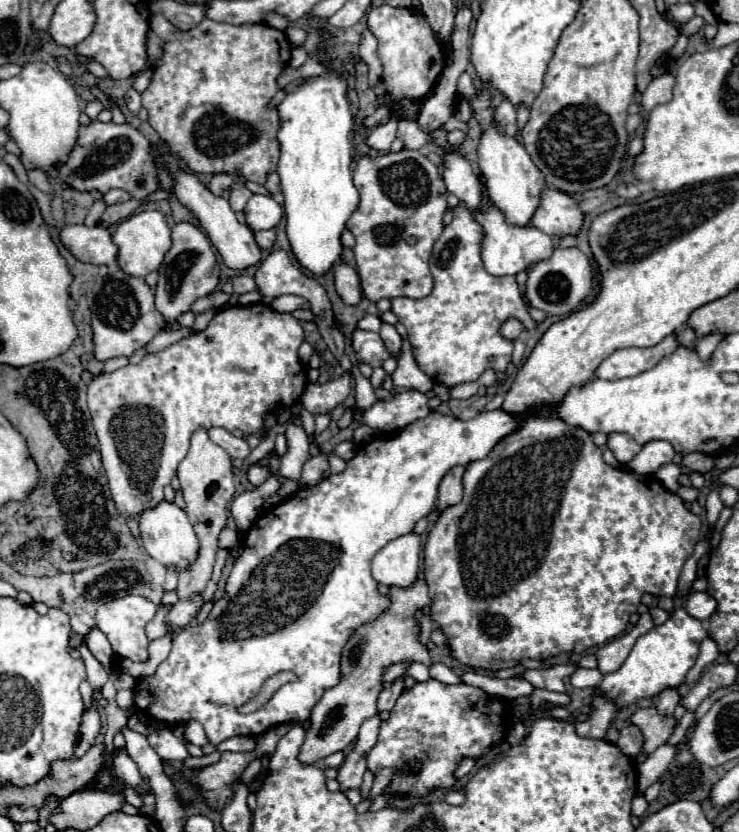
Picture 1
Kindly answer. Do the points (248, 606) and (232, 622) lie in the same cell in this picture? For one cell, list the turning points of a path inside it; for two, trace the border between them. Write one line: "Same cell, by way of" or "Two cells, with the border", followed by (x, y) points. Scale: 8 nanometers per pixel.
Same cell, by way of (242, 618)

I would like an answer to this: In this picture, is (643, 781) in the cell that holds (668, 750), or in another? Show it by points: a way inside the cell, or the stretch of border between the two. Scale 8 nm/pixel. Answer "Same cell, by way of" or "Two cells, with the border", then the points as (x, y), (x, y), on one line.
Same cell, by way of (658, 769)

